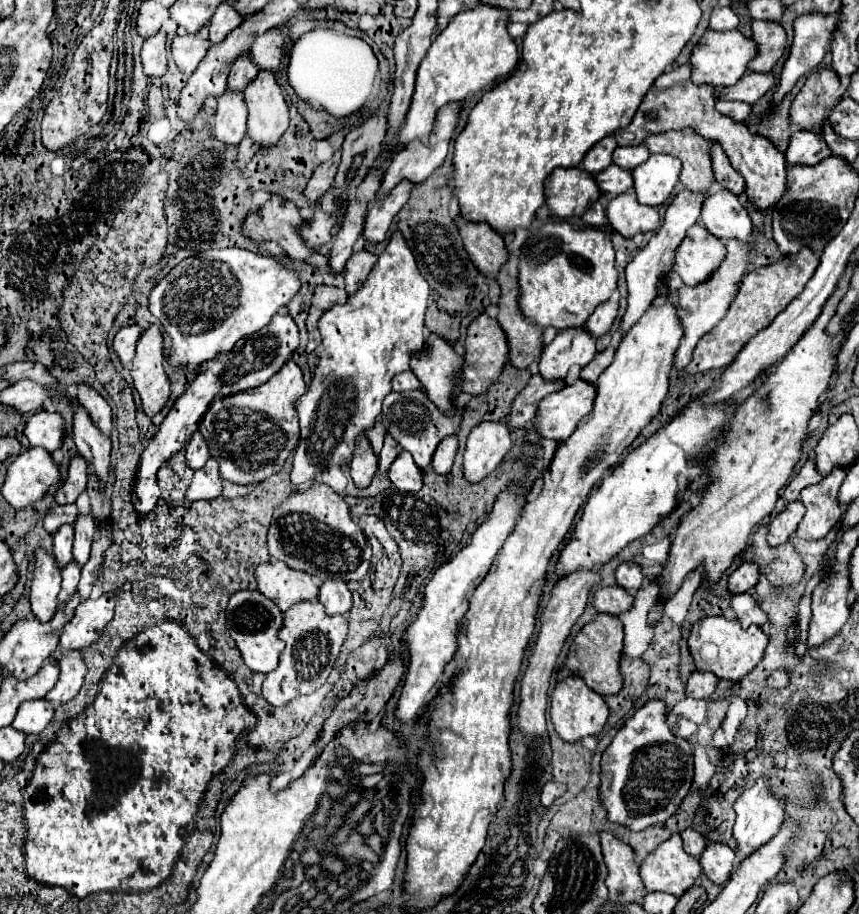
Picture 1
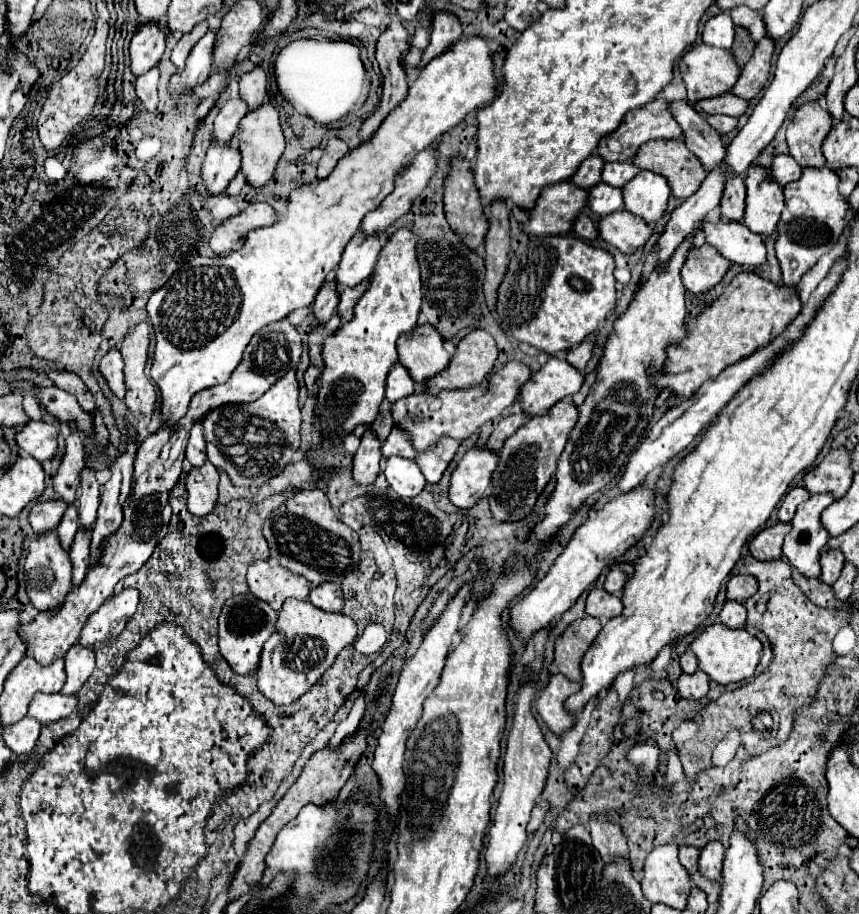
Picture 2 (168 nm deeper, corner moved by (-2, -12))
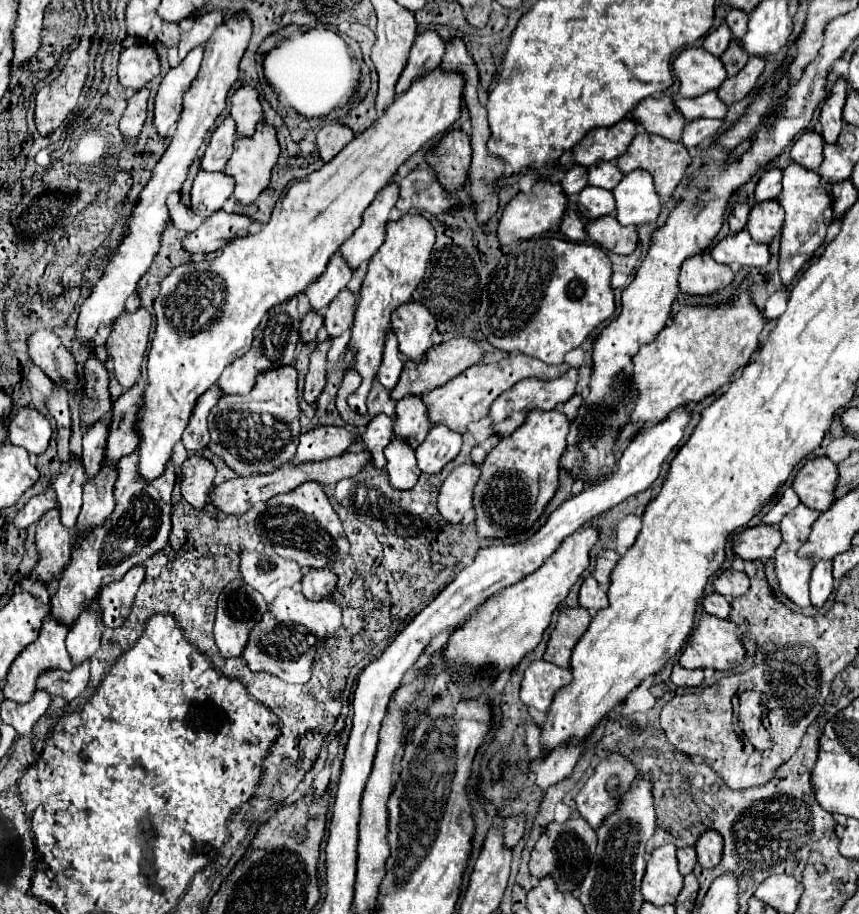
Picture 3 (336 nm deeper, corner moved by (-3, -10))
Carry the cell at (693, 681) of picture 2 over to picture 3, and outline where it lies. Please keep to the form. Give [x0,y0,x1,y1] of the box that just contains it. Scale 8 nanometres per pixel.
[670,664,704,688]

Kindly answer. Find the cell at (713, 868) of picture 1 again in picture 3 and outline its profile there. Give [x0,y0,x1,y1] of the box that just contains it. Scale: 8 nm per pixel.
[694,830,722,868]

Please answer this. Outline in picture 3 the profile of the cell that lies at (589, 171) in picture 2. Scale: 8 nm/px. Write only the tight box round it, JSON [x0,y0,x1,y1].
[560,166,588,194]

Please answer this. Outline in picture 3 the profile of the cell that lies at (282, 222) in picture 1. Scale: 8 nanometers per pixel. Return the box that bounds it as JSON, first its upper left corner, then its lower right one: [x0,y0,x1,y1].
[182,210,250,254]

